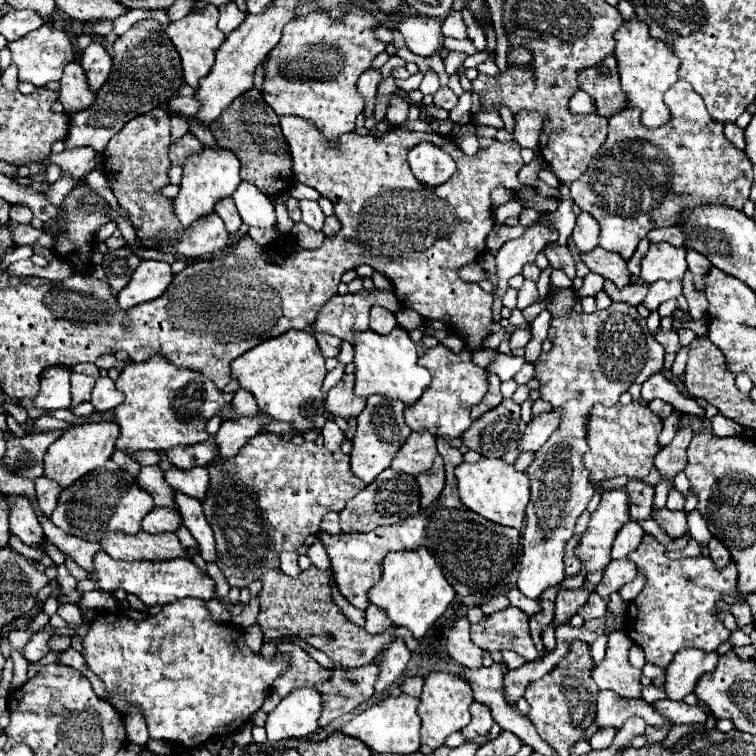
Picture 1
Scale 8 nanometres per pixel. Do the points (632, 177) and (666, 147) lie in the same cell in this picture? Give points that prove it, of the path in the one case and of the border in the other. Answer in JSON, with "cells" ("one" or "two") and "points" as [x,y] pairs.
{"cells":"one","points":[[644,155]]}

